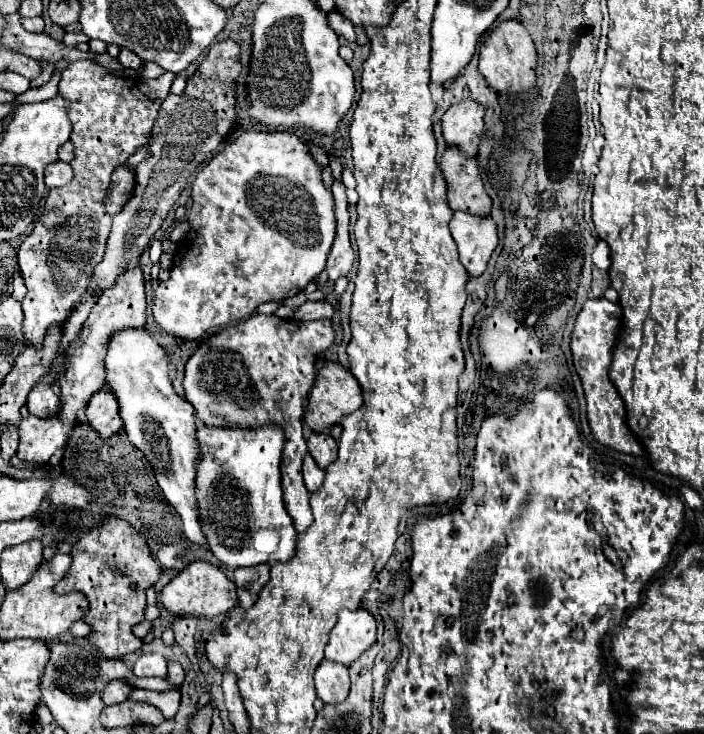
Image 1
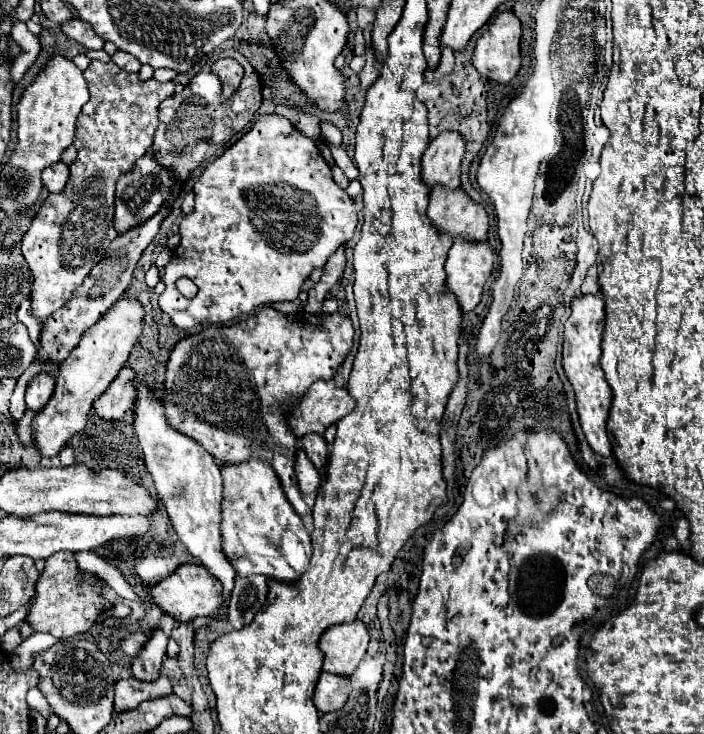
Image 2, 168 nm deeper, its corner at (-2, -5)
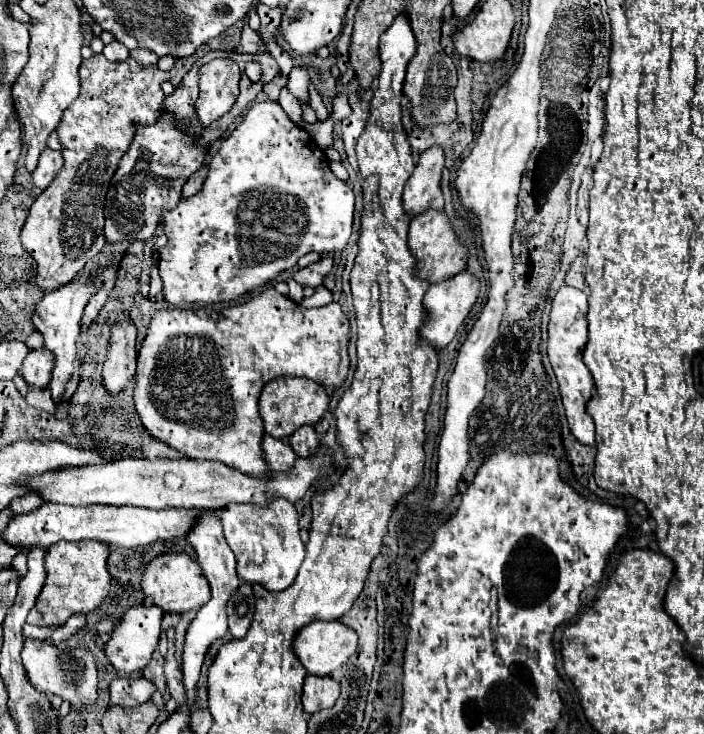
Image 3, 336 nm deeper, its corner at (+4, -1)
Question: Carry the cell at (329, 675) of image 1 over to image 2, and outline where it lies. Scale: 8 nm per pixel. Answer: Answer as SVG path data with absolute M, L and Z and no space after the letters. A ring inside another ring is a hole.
M323 671L315 687L313 703L321 713L339 711L347 701L349 693L351 693L351 683L345 675L331 675Z

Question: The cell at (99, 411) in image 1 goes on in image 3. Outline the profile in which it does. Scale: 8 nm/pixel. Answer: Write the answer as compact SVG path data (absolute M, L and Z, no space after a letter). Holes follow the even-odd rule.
M119 321L111 329L111 347L103 363L103 383L109 397L119 395L135 377L137 329L133 321Z

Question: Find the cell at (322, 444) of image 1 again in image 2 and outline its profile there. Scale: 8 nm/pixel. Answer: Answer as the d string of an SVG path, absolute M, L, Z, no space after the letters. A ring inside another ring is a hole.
M309 433L301 439L301 449L307 453L307 457L311 459L311 463L321 469L327 463L327 443L321 435L317 433Z

